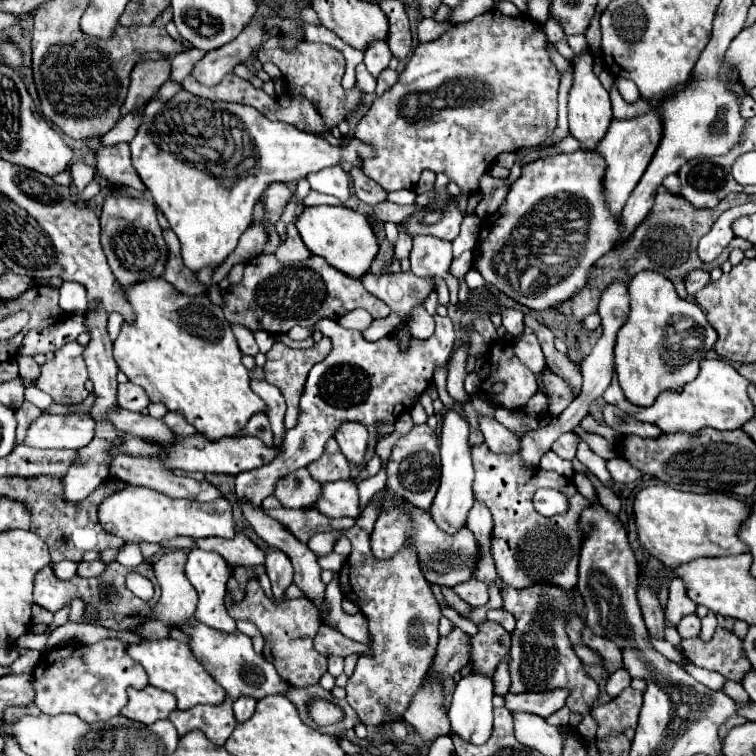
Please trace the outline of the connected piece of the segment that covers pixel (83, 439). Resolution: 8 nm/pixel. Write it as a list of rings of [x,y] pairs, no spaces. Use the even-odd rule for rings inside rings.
[[[42,414],[26,434],[24,444],[32,448],[70,448],[80,450],[94,438],[90,416],[46,416]]]

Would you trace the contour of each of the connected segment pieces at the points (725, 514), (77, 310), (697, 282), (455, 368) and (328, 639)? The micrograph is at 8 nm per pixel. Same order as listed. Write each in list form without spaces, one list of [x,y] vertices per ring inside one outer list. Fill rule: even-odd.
[[[668,484],[646,486],[634,500],[638,540],[668,570],[704,556],[712,558],[748,552],[748,546],[738,538],[738,530],[748,520],[750,510],[748,504],[725,493],[692,494]]]
[[[64,282],[60,286],[60,308],[66,314],[84,314],[88,310],[84,286],[78,282]]]
[[[692,270],[686,274],[684,284],[686,284],[686,292],[692,296],[694,292],[698,292],[700,288],[704,288],[710,282],[710,274],[704,270]]]
[[[464,344],[462,348],[458,348],[450,362],[448,362],[448,394],[460,404],[464,406],[468,394],[464,390],[464,378],[466,378],[466,358],[468,358],[468,344]]]
[[[320,626],[316,638],[314,638],[314,648],[324,654],[324,656],[330,656],[330,654],[336,654],[336,656],[348,656],[352,652],[356,654],[368,654],[370,648],[366,644],[360,644],[360,642],[354,642],[354,640],[348,640],[346,636],[342,636],[338,630],[332,630],[328,626]]]

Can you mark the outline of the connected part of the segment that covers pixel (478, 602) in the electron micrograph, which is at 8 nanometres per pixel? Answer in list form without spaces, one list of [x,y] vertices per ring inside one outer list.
[[[468,580],[468,582],[462,582],[458,586],[454,586],[453,590],[472,608],[482,606],[482,604],[488,602],[488,586],[484,582]]]

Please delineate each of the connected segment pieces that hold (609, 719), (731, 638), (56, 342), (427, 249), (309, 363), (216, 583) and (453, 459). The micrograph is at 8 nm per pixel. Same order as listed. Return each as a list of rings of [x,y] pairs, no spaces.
[[[626,688],[620,696],[616,696],[609,703],[594,708],[591,715],[598,723],[597,739],[610,734],[624,733],[627,728],[636,728],[640,706],[642,706],[642,692]]]
[[[718,626],[710,640],[688,638],[684,640],[684,650],[692,656],[692,662],[706,670],[716,670],[734,682],[742,682],[742,678],[750,672],[750,664],[742,654],[742,640]]]
[[[64,316],[64,320],[58,320],[44,330],[30,330],[24,336],[18,352],[28,352],[30,358],[34,358],[36,354],[48,354],[76,340],[82,332],[88,332],[84,316]]]
[[[414,236],[414,248],[410,252],[410,270],[416,276],[440,276],[450,278],[448,266],[452,262],[452,244],[436,236]]]
[[[324,336],[320,342],[316,342],[312,348],[306,348],[306,350],[292,350],[288,346],[284,346],[282,342],[274,342],[274,346],[266,352],[266,364],[264,364],[264,374],[266,374],[266,380],[270,384],[274,384],[276,388],[280,388],[280,392],[284,394],[286,398],[286,420],[284,420],[284,428],[290,430],[298,424],[298,412],[300,412],[300,396],[302,396],[302,390],[304,390],[304,384],[306,384],[306,378],[308,378],[308,372],[314,364],[318,364],[320,360],[324,360],[328,356],[328,352],[332,350],[332,342]]]
[[[194,548],[194,550],[188,552],[188,560],[186,560],[186,566],[184,566],[184,574],[186,574],[186,578],[192,582],[192,586],[198,592],[198,606],[196,606],[196,612],[194,612],[192,620],[194,622],[200,622],[200,624],[206,624],[210,628],[222,630],[222,632],[234,632],[236,630],[236,622],[234,622],[232,616],[228,616],[228,612],[224,608],[226,582],[230,578],[224,558],[220,554]]]
[[[446,412],[446,416],[444,416],[440,454],[442,454],[442,476],[440,476],[440,488],[438,488],[432,508],[430,508],[430,516],[438,524],[438,528],[442,528],[446,534],[454,534],[466,526],[468,512],[474,506],[468,422],[458,412]]]

